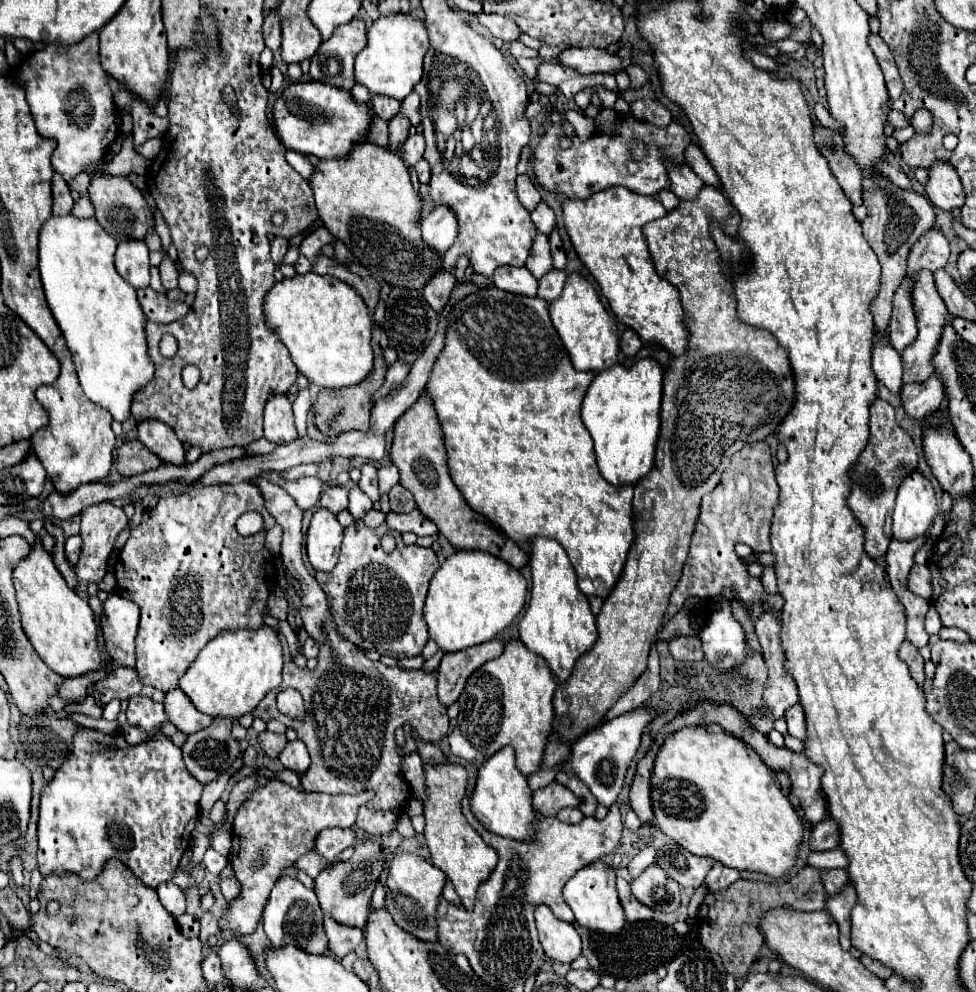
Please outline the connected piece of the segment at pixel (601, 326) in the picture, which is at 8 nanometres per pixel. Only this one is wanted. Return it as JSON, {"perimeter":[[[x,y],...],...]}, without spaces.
{"perimeter":[[[578,274],[568,276],[562,296],[548,306],[548,312],[550,312],[554,328],[558,330],[558,336],[562,338],[562,344],[566,346],[566,352],[570,356],[574,370],[598,374],[618,364],[616,320],[606,312],[596,290],[582,276]]]}

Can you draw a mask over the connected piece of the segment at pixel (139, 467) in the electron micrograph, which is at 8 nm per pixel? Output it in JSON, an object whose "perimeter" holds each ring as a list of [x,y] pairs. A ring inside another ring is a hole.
{"perimeter":[[[140,440],[124,442],[116,450],[116,454],[118,454],[118,472],[126,478],[144,474],[148,470],[156,470],[162,464],[162,460],[154,452],[150,452]]]}

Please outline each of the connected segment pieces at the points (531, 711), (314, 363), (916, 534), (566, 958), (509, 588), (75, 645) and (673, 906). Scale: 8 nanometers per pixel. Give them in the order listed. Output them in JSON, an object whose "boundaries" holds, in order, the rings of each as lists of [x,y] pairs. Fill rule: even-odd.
{"boundaries":[[[[520,640],[506,642],[504,652],[498,658],[482,664],[468,678],[464,692],[458,698],[460,714],[456,728],[450,734],[452,752],[468,762],[484,762],[496,750],[512,746],[516,750],[518,770],[524,776],[538,772],[552,722],[554,688],[554,674],[542,656],[530,652]]],[[[316,272],[284,278],[276,282],[266,294],[264,318],[266,318],[266,326],[274,330],[280,342],[288,348],[298,372],[304,374],[310,384],[316,384],[320,388],[342,388],[342,386],[354,386],[370,374],[372,358],[374,358],[370,348],[370,336],[374,322],[364,300],[356,294],[354,288],[350,288],[342,280],[334,276],[320,276]]],[[[920,470],[912,472],[898,488],[898,498],[892,514],[892,536],[900,542],[912,542],[928,536],[928,530],[938,516],[936,492]]],[[[538,906],[536,926],[544,954],[552,962],[572,964],[582,954],[582,942],[576,928],[558,920],[546,906]]],[[[460,550],[460,552],[454,552],[434,574],[426,596],[424,620],[428,624],[430,638],[438,644],[438,648],[444,654],[452,654],[456,650],[466,650],[470,646],[478,646],[488,640],[494,640],[498,632],[502,632],[506,626],[512,624],[512,620],[524,608],[524,602],[526,602],[526,580],[518,570],[514,570],[500,558],[490,556],[486,552]]],[[[42,544],[30,548],[30,554],[14,568],[12,580],[22,614],[22,628],[26,630],[34,650],[56,674],[72,678],[108,666],[110,656],[108,652],[100,654],[98,650],[98,630],[88,602],[74,594],[74,590],[64,582],[52,556],[42,548]]],[[[650,864],[632,880],[632,894],[638,902],[658,912],[676,912],[680,906],[680,886],[658,864]]]]}

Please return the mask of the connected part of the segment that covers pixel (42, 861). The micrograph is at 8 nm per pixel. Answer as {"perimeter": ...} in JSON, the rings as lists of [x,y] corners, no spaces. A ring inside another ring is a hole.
{"perimeter":[[[134,696],[128,704],[128,724],[142,728],[148,740],[132,746],[124,736],[84,726],[78,728],[70,758],[56,770],[54,778],[44,786],[40,796],[38,868],[44,876],[74,872],[84,880],[92,880],[100,874],[106,860],[118,858],[150,888],[156,888],[160,882],[172,878],[180,856],[190,846],[192,830],[200,818],[198,802],[202,796],[202,784],[186,770],[180,746],[176,746],[168,734],[160,732],[164,722],[170,720],[166,718],[162,704],[156,704],[150,698]]]}

